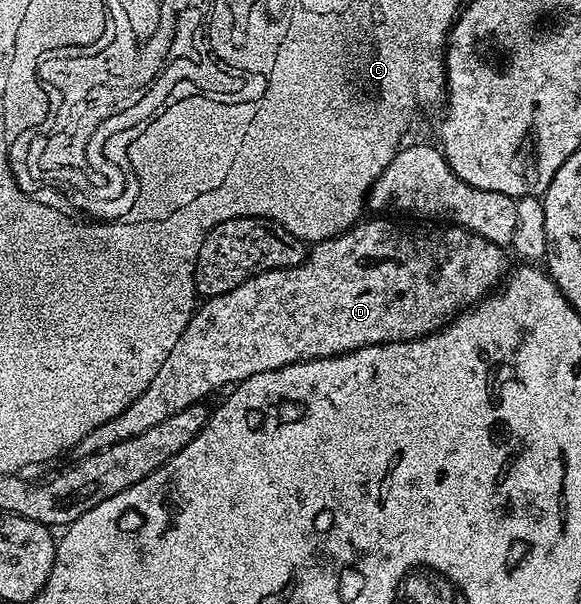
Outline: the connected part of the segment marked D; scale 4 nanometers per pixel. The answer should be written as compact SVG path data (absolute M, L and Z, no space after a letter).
M374 216L371 222L366 222L367 220L359 221L357 226L346 230L342 234L337 234L334 238L313 243L309 247L305 260L300 264L285 266L282 270L268 270L262 274L252 275L238 287L232 288L231 291L224 292L223 295L215 298L205 299L195 309L194 316L190 319L188 328L184 328L180 340L176 340L176 348L172 348L172 352L168 352L168 360L164 360L164 364L160 364L160 372L156 372L152 384L148 384L144 393L131 406L124 408L124 412L120 412L104 424L92 428L92 432L88 432L88 436L84 436L84 440L78 442L76 447L77 457L87 458L104 448L112 448L112 444L120 444L140 432L148 432L148 428L160 424L160 420L206 400L202 398L208 397L213 390L218 390L221 386L226 386L225 388L233 387L256 372L268 372L276 368L284 368L293 362L305 362L307 358L331 358L334 354L348 354L352 350L359 350L365 346L375 346L381 342L408 342L412 338L424 338L427 334L434 333L435 330L441 330L443 326L447 325L448 320L457 318L463 310L473 306L475 302L482 301L487 294L491 293L503 281L504 275L507 273L507 251L503 247L484 240L484 236L473 234L470 230L463 230L462 227L456 225L451 225L446 228L450 230L446 231L425 230L422 226L418 226L413 230L410 226L397 226L396 223L389 222L388 219L382 217L386 216Z

